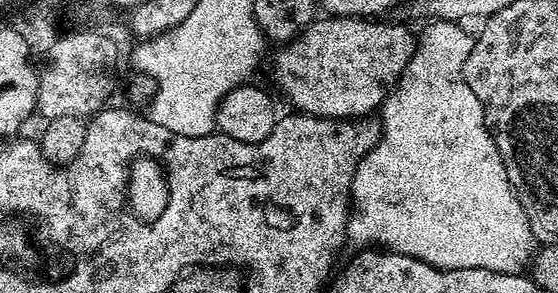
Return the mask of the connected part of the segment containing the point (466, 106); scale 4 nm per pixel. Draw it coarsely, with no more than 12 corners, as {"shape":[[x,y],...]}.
{"shape":[[429,22],[352,178],[369,244],[520,273],[530,221]]}

